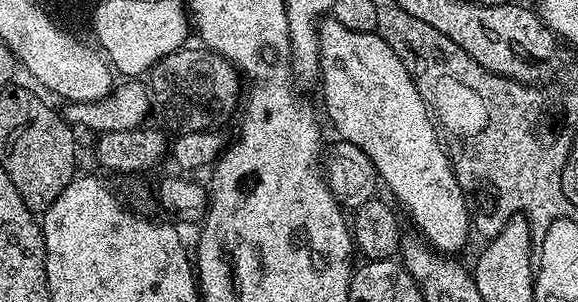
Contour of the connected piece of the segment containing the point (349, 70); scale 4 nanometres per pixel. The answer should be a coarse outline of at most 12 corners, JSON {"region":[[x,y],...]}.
{"region":[[322,19],[319,89],[430,248],[469,204],[407,66]]}

